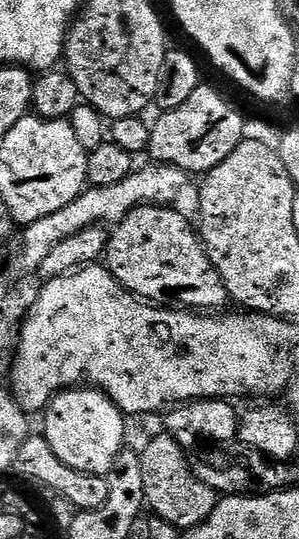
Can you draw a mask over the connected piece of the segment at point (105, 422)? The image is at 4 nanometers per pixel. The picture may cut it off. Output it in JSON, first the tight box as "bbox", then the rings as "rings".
{"bbox":[43,388,126,477],"rings":[[[70,388],[53,397],[43,413],[45,428],[43,434],[47,442],[51,442],[51,450],[67,466],[80,472],[108,477],[110,470],[115,466],[115,458],[126,447],[125,413],[111,402],[105,392],[97,388]]]}

